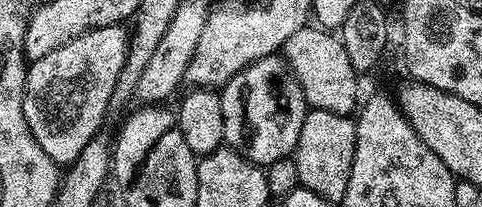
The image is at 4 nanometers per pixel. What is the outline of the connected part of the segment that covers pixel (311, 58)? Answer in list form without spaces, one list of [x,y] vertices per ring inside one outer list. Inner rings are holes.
[[[306,26],[286,38],[282,55],[288,61],[288,67],[298,78],[302,94],[309,109],[330,110],[330,114],[352,116],[357,111],[356,80],[358,73],[350,66],[346,55],[346,46],[335,31],[319,26]]]

